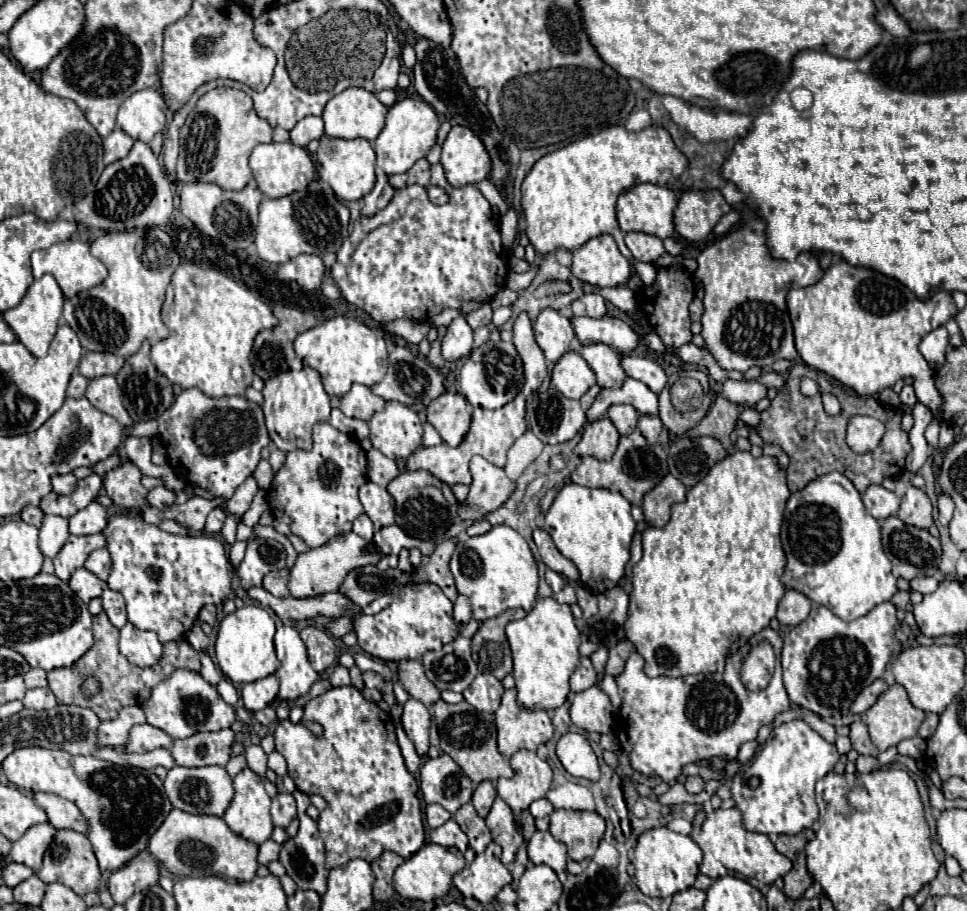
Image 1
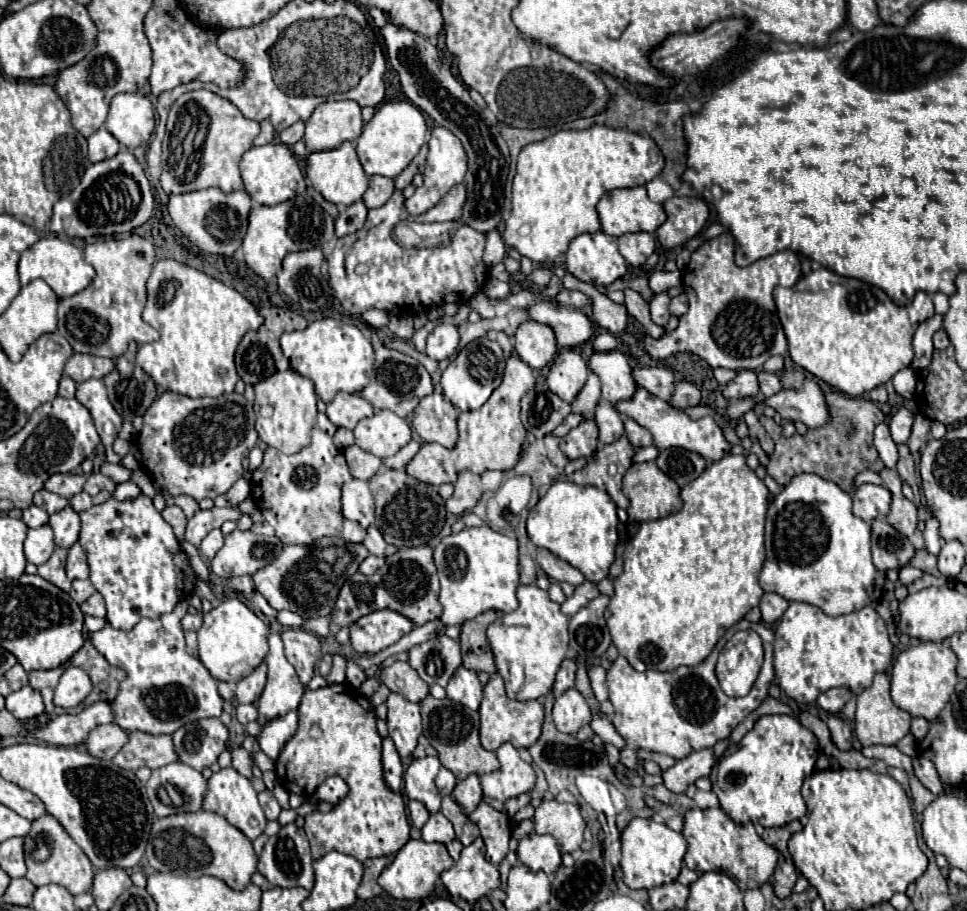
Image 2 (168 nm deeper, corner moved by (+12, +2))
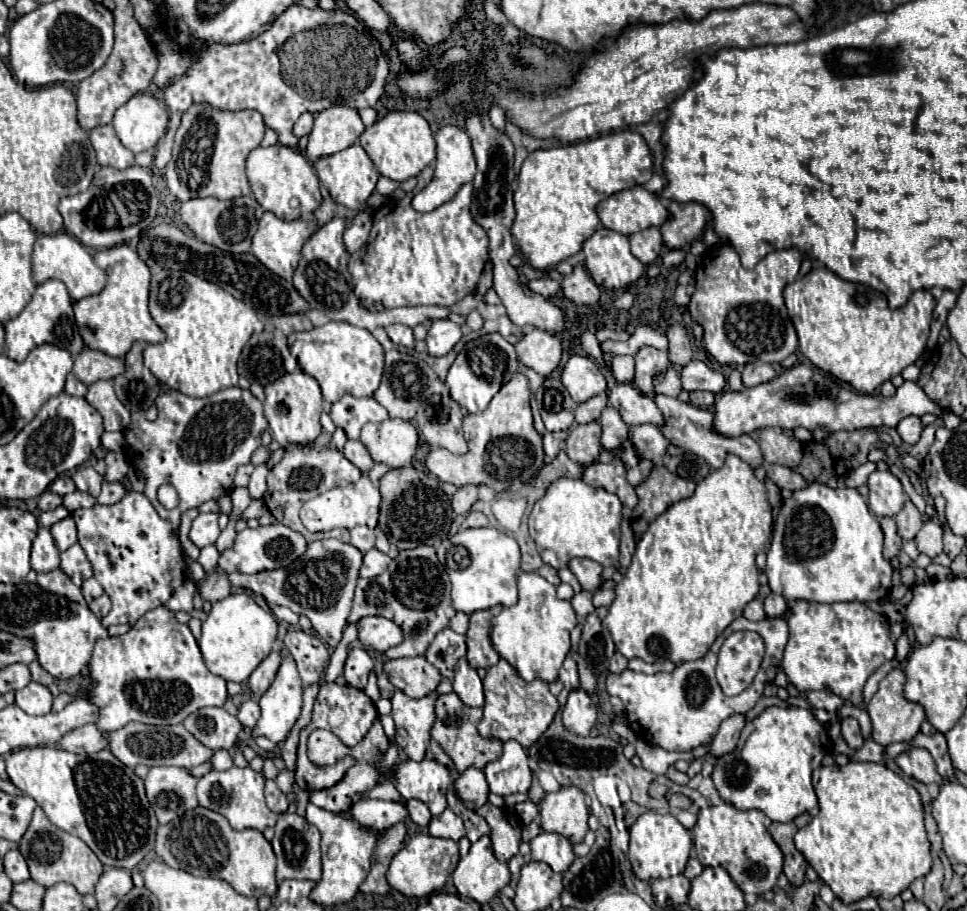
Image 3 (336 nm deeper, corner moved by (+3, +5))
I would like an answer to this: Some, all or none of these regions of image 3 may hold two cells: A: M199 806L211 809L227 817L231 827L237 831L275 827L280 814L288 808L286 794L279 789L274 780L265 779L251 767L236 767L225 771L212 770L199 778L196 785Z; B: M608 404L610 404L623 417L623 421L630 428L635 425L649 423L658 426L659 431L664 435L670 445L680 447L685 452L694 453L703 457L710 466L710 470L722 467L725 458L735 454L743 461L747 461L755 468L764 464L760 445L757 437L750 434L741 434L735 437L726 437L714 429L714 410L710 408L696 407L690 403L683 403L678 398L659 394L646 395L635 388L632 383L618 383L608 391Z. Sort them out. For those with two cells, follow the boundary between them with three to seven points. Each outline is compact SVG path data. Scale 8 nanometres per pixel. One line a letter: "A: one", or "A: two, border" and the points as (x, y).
A: two, border (265, 779), (263, 784), (264, 800), (272, 810), (280, 813)
B: two, border (653, 396), (653, 402), (662, 416), (662, 422), (659, 426)

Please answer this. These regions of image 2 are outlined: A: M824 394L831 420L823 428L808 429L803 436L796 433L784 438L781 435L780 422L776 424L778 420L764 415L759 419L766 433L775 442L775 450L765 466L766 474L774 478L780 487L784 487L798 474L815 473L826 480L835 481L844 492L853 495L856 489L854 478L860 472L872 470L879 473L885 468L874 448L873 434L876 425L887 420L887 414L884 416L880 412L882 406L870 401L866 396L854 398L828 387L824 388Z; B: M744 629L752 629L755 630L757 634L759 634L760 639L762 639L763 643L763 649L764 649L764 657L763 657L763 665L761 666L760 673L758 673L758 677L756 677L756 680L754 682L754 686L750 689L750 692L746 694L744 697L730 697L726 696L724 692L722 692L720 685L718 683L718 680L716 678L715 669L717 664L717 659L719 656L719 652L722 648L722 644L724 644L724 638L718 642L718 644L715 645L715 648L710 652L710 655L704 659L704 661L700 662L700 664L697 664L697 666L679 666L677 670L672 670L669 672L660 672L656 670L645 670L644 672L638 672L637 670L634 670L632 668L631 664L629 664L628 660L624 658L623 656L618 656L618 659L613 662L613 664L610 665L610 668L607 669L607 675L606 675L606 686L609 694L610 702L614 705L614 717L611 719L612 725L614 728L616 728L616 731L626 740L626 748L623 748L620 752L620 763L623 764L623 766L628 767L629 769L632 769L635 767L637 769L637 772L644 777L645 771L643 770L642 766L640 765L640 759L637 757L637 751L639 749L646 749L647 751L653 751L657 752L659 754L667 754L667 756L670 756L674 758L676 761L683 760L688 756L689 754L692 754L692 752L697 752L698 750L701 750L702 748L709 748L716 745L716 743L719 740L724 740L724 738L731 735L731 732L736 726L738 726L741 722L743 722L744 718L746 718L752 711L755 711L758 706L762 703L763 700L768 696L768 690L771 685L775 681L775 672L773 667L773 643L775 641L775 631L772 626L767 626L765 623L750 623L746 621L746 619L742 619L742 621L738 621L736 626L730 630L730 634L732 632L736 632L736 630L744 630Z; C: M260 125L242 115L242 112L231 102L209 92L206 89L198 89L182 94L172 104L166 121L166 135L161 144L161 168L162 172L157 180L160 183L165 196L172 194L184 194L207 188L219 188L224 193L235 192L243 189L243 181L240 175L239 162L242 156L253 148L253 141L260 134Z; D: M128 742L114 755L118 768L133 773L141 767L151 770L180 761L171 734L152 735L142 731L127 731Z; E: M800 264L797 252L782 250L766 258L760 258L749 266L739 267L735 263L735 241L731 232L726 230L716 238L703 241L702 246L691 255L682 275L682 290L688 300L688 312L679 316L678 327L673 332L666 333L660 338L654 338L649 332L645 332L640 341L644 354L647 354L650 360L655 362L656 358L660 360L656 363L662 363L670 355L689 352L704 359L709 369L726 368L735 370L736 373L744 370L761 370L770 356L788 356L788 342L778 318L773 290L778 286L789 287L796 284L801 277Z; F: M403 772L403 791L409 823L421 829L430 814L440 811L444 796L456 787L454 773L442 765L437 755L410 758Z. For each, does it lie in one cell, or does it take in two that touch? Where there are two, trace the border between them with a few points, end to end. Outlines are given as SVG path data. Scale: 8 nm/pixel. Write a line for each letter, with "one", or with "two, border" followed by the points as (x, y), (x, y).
A: one
B: one
C: one
D: one
E: one
F: two, border (406, 800), (416, 799), (430, 813)

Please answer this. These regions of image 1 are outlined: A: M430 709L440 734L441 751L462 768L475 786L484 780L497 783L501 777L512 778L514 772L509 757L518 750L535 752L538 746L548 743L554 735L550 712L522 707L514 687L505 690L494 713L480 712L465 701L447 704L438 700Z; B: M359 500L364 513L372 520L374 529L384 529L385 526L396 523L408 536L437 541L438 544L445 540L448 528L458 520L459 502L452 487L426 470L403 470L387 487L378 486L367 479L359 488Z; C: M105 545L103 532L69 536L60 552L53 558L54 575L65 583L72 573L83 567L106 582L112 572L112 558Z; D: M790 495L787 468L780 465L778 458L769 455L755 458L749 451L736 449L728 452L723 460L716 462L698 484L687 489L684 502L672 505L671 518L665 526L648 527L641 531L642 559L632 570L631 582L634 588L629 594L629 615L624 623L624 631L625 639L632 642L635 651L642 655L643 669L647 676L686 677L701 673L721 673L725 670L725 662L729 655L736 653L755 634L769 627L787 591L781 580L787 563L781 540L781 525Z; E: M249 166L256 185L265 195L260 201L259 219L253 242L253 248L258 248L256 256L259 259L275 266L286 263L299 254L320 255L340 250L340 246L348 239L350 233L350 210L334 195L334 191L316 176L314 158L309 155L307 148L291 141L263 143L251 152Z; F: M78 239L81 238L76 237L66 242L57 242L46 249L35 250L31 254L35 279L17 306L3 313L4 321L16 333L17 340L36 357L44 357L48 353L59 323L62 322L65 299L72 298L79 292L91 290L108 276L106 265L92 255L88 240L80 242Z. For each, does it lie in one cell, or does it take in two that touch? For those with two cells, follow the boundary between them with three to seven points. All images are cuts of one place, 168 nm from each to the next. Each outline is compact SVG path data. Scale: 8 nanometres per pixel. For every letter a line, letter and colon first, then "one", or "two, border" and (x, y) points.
A: two, border (493, 713), (497, 749), (508, 757)
B: two, border (387, 487), (387, 491), (394, 501), (395, 522)
C: two, border (104, 547), (95, 549), (85, 559), (83, 566)
D: one
E: two, border (315, 175), (303, 189), (286, 196), (265, 197)
F: two, border (35, 279), (44, 273), (49, 273), (55, 279), (65, 298)

